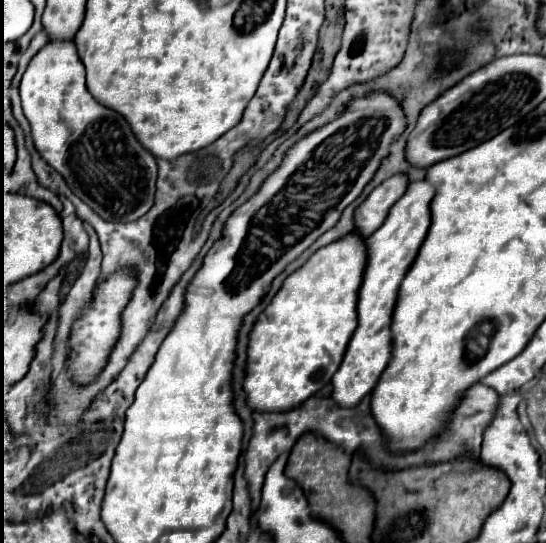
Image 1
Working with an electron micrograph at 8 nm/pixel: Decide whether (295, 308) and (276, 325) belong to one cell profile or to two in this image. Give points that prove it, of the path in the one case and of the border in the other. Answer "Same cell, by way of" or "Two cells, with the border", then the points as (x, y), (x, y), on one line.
Same cell, by way of (282, 311)

